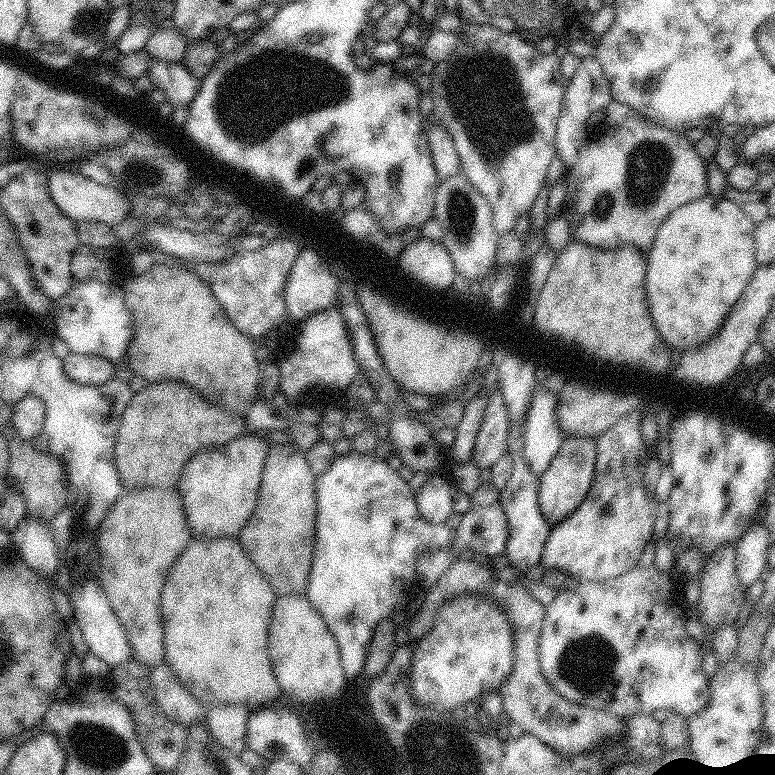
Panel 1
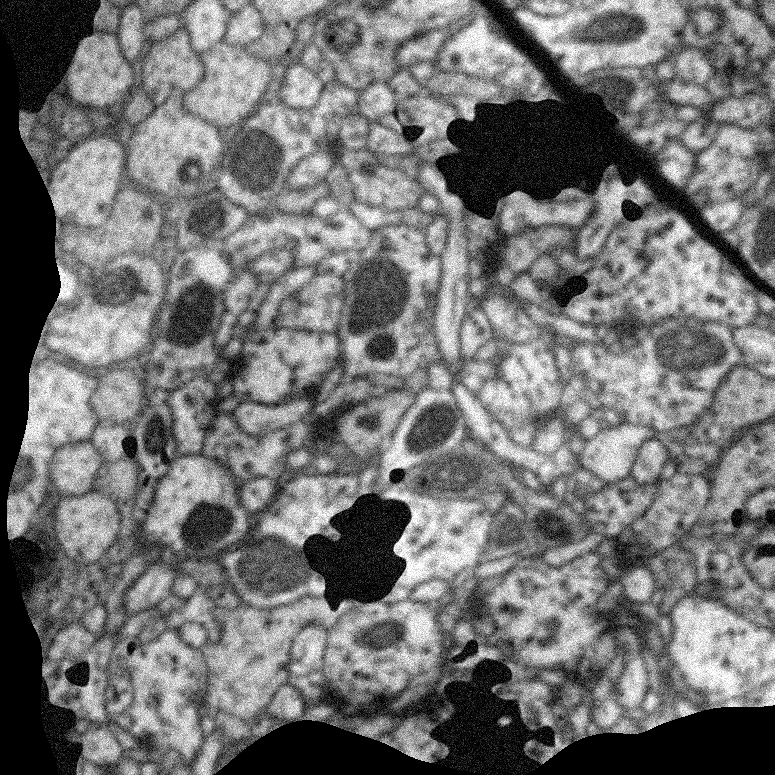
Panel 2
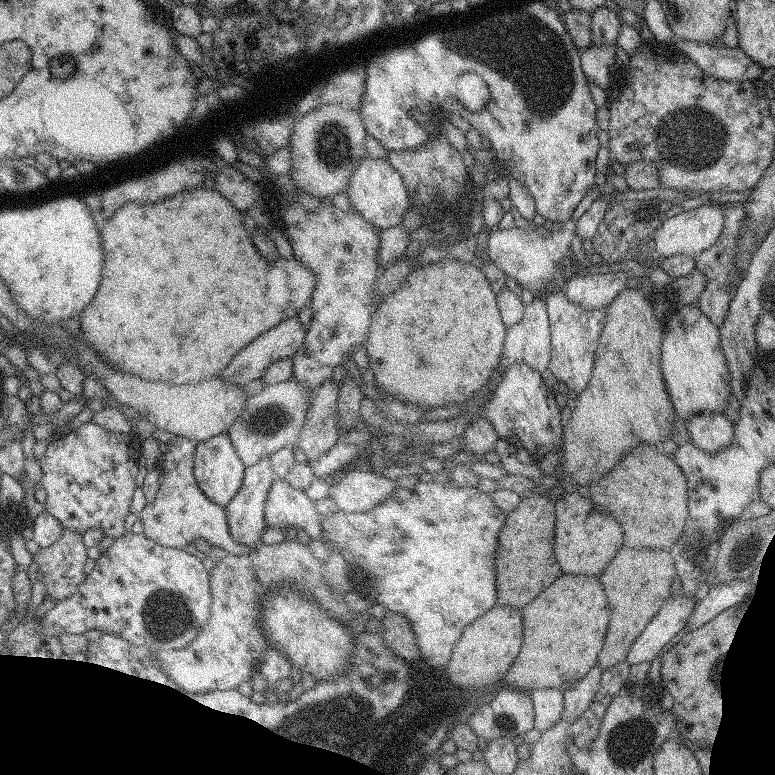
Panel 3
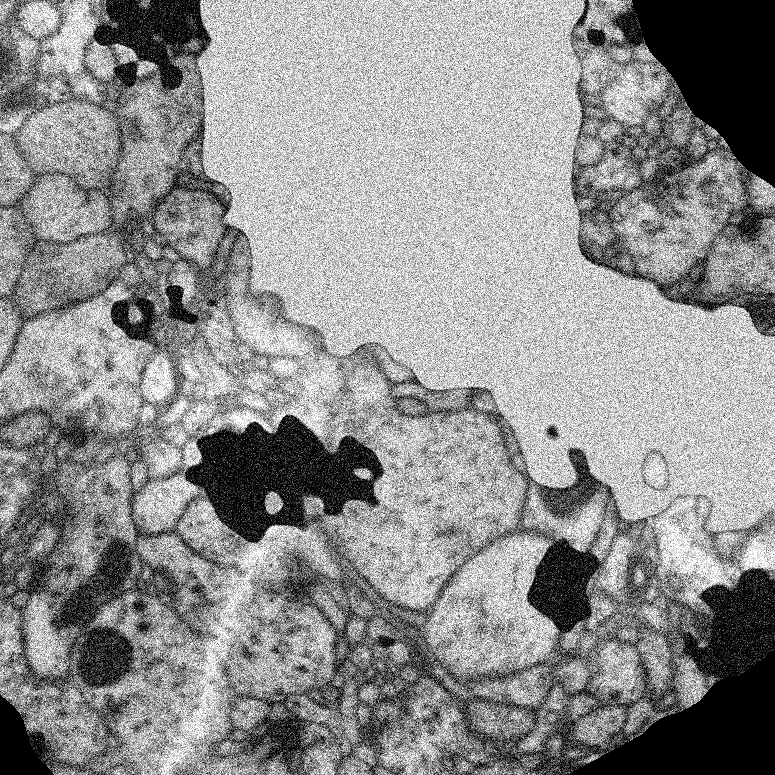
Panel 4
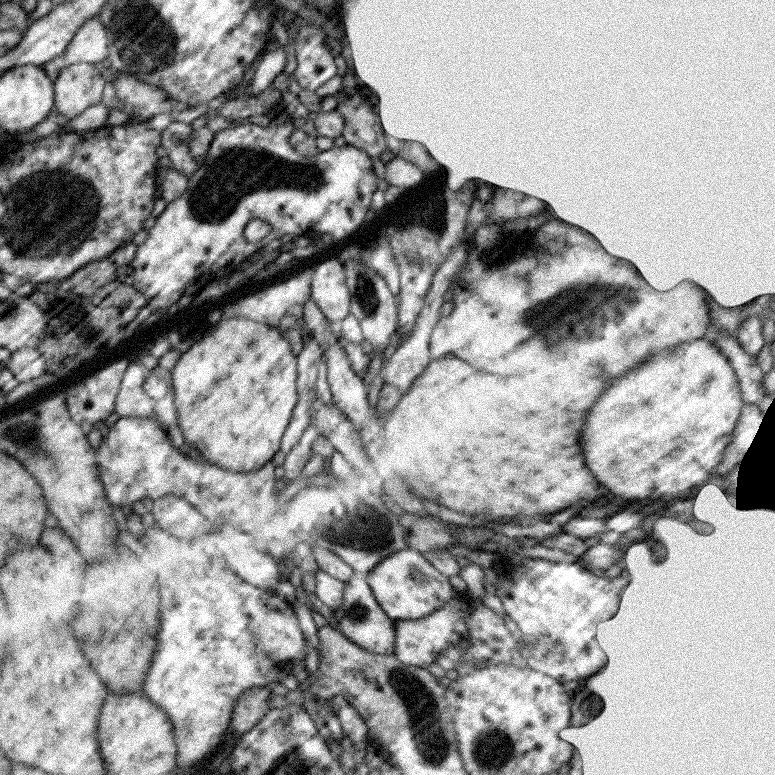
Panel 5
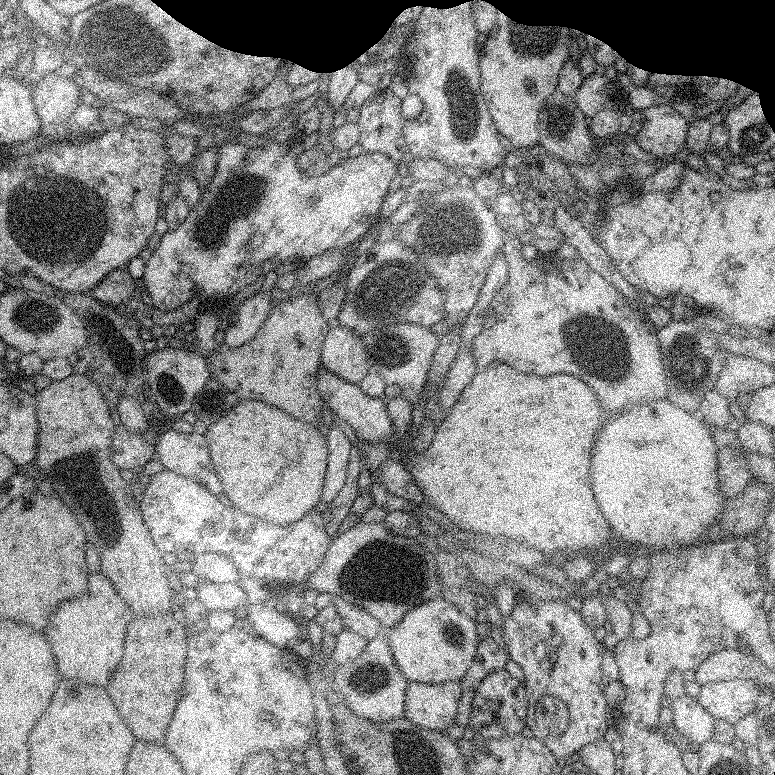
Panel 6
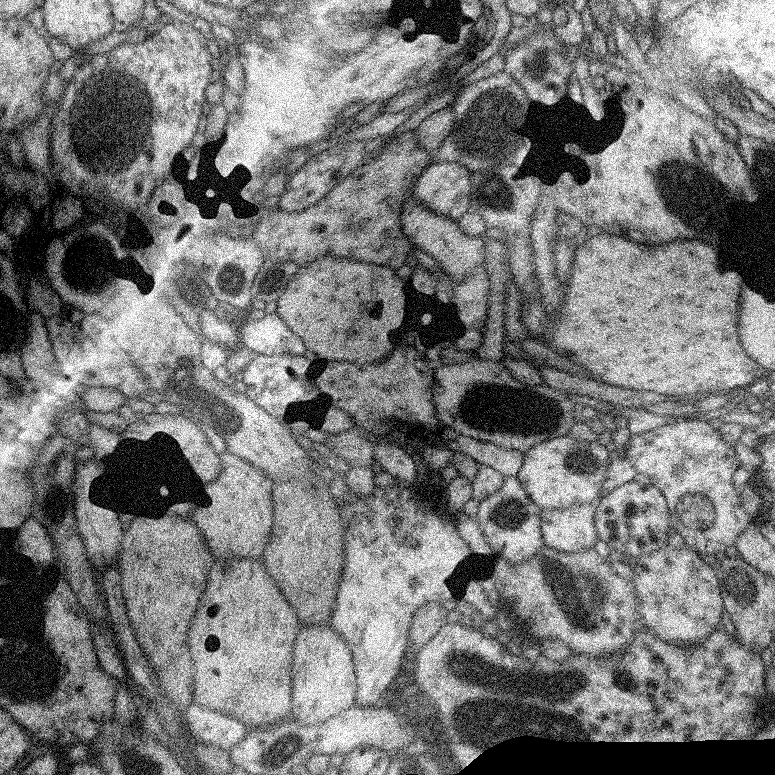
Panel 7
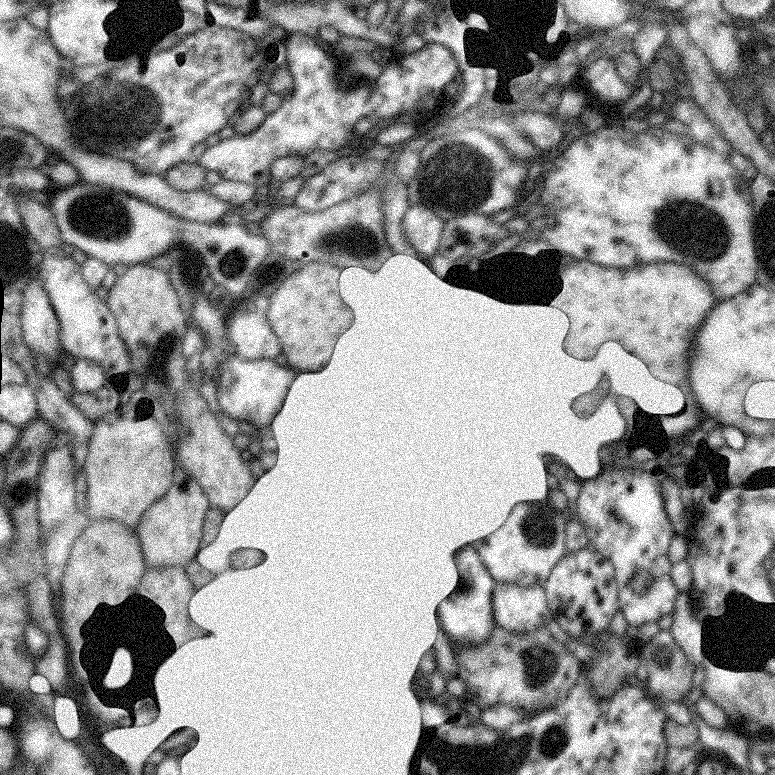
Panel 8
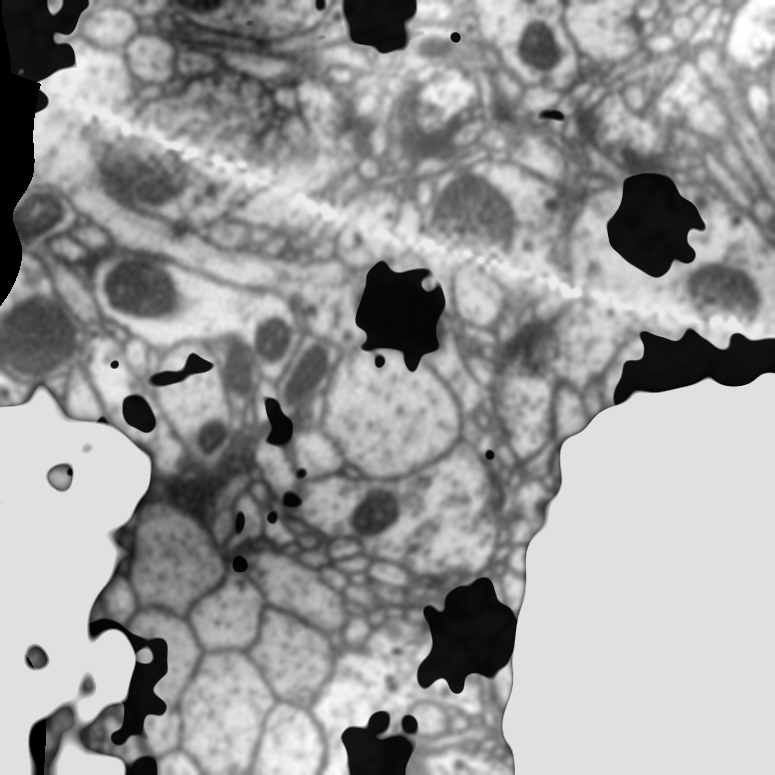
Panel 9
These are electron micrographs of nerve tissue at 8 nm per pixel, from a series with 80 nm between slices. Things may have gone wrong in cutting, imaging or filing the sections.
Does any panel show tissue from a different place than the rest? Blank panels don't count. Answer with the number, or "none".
2

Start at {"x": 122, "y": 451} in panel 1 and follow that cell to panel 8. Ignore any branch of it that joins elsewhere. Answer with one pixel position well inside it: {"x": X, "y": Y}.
{"x": 129, "y": 465}

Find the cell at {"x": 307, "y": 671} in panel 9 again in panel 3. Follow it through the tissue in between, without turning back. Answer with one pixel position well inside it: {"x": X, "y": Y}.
{"x": 525, "y": 565}

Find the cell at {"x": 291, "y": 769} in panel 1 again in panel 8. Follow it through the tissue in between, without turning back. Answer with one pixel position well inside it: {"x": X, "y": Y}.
{"x": 175, "y": 774}

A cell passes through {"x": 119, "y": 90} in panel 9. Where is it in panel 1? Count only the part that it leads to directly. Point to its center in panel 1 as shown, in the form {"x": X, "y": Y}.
{"x": 2, "y": 13}

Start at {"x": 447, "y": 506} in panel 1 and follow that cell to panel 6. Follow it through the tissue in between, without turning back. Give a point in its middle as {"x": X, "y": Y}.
{"x": 281, "y": 629}

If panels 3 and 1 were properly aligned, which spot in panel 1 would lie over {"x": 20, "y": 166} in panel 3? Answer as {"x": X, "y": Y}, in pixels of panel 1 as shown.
{"x": 758, "y": 134}

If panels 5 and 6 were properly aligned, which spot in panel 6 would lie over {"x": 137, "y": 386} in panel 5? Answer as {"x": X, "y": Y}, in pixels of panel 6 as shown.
{"x": 175, "y": 441}

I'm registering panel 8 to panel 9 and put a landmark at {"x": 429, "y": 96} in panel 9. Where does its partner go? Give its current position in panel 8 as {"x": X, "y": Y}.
{"x": 416, "y": 66}

